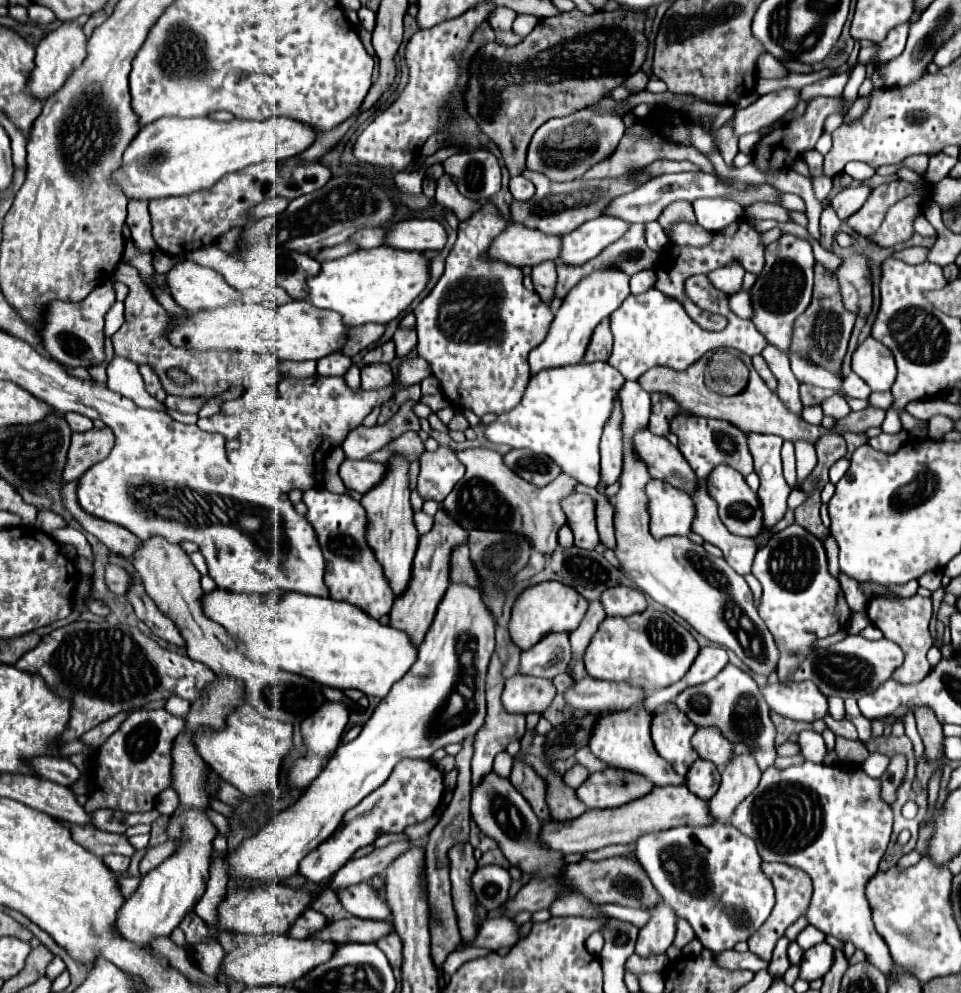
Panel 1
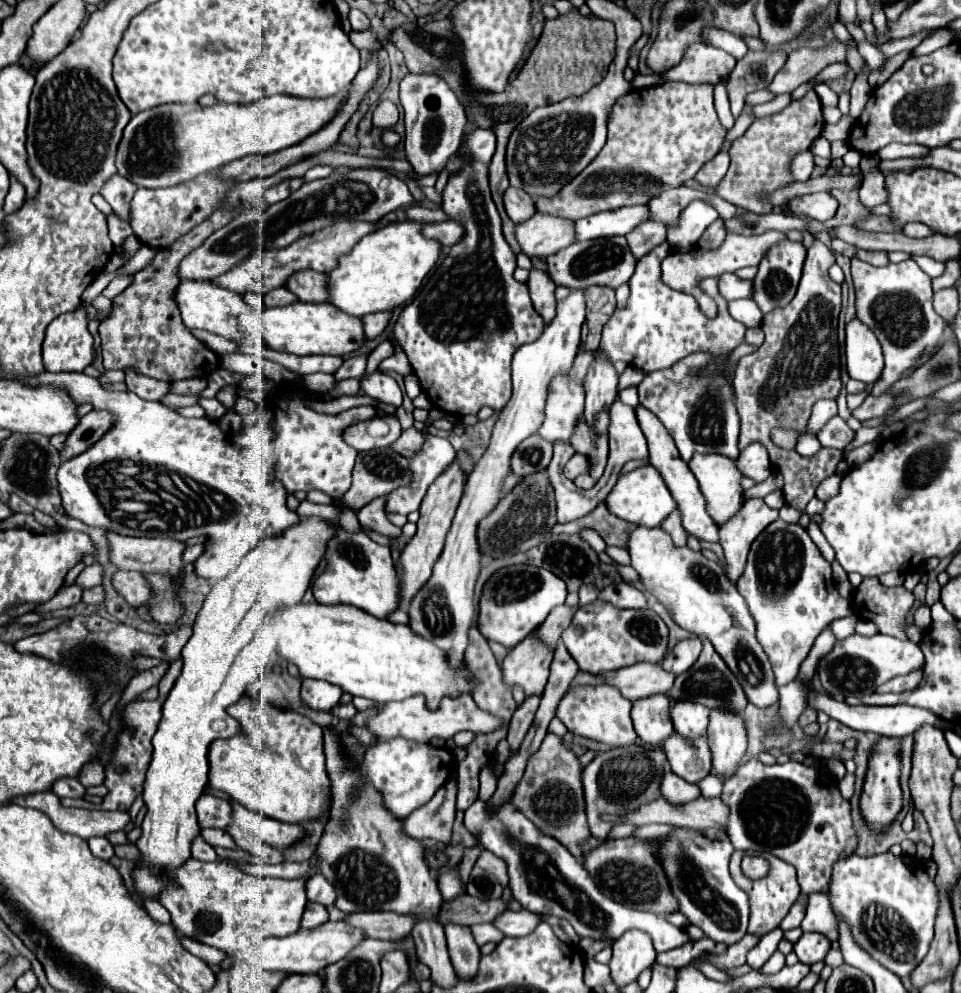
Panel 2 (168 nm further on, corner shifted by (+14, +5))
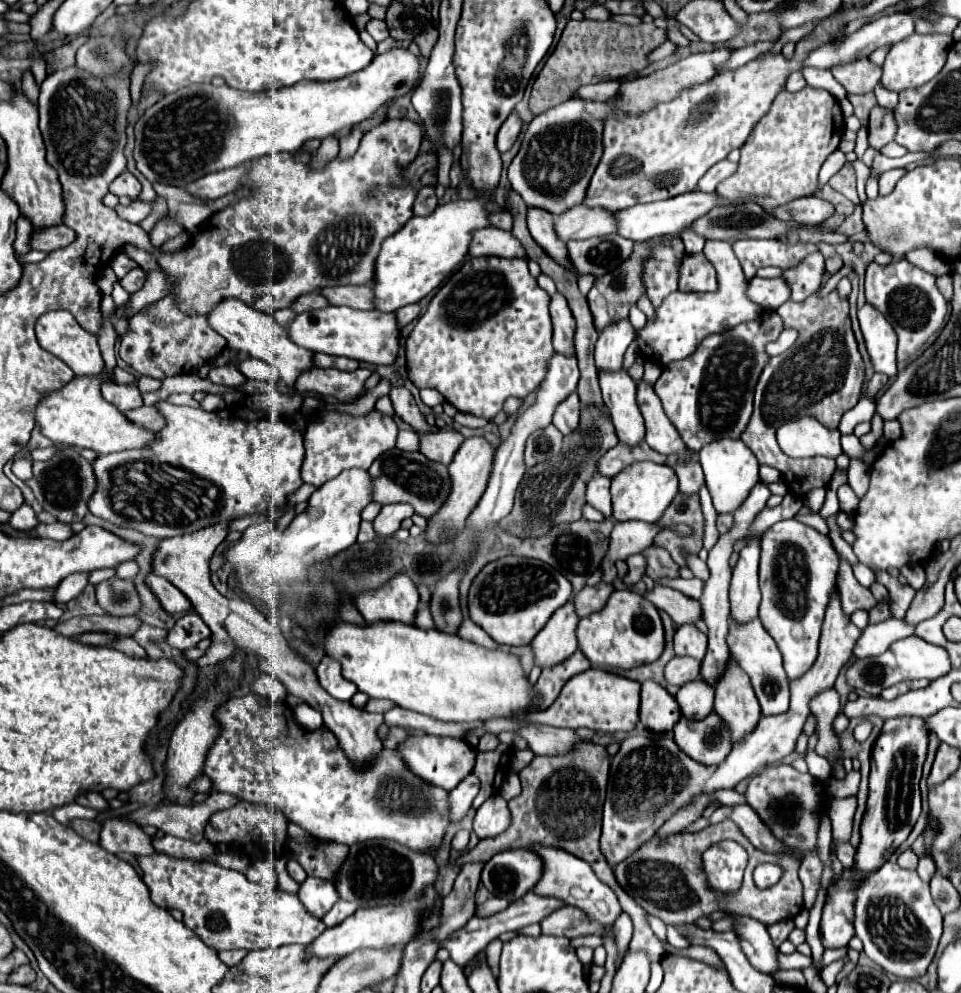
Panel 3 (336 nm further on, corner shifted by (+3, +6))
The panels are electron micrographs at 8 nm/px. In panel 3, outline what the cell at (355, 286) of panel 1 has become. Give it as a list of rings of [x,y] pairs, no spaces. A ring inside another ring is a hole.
[[[479,199],[449,201],[445,205],[437,205],[437,209],[427,217],[411,217],[403,229],[383,241],[375,259],[375,275],[371,285],[375,309],[391,313],[403,305],[421,301],[457,263],[463,261],[473,229],[487,225],[487,211]]]

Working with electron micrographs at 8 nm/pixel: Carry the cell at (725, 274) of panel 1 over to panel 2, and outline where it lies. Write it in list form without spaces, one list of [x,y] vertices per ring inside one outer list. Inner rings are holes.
[[[722,274],[718,288],[720,288],[720,294],[728,302],[730,300],[740,300],[740,298],[752,298],[752,294],[754,294],[752,280],[742,280],[736,274]]]

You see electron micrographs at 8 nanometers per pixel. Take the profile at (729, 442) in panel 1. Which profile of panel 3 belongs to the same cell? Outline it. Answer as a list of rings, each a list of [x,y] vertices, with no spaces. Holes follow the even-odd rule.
[[[765,311],[761,319],[705,337],[691,357],[663,367],[655,383],[655,393],[691,451],[699,453],[699,449],[711,441],[741,437],[751,419],[755,383],[769,361],[765,345],[775,341],[781,331],[783,323],[779,315],[775,311]]]

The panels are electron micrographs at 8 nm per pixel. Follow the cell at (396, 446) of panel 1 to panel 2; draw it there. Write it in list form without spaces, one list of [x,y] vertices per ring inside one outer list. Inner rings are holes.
[[[414,426],[404,430],[402,436],[392,444],[392,450],[396,450],[400,456],[406,456],[406,458],[412,458],[420,448],[422,444],[426,442],[426,434],[416,430]]]

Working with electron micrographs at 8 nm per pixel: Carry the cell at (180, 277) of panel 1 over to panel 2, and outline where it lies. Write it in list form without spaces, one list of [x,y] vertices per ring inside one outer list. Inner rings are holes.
[[[182,280],[176,288],[176,302],[180,302],[180,312],[182,312],[182,322],[186,324],[186,328],[194,328],[194,330],[206,330],[212,334],[218,334],[226,340],[232,340],[240,346],[244,344],[256,344],[260,348],[266,348],[266,342],[260,340],[252,340],[244,334],[244,330],[238,324],[238,316],[248,312],[246,302],[242,300],[240,294],[232,294],[230,290],[220,290],[218,286],[214,286],[212,282],[188,282]]]

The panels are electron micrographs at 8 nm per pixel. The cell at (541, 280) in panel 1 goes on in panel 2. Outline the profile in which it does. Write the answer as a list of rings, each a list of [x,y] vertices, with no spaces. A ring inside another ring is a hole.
[[[532,268],[530,278],[528,278],[528,288],[530,288],[532,304],[536,312],[542,316],[544,324],[552,322],[552,318],[556,316],[556,298],[554,298],[556,284],[550,280],[548,274]]]

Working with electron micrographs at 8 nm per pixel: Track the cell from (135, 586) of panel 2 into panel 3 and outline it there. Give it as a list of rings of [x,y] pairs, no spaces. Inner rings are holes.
[[[149,573],[145,583],[153,591],[153,595],[159,599],[159,603],[161,603],[161,607],[165,611],[181,613],[181,611],[189,611],[191,609],[189,599],[175,585],[171,585],[167,579],[163,579],[163,577],[155,575],[155,573]]]

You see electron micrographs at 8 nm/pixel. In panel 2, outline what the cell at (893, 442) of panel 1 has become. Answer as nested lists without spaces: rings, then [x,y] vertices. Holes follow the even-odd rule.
[[[834,416],[818,434],[818,440],[824,448],[838,448],[838,450],[844,450],[852,442],[852,438],[854,432],[846,426],[846,422],[840,416]]]

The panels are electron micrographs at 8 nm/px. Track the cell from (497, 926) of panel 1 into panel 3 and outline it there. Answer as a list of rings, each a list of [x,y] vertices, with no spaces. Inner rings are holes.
[[[559,907],[555,913],[545,917],[539,925],[541,925],[543,935],[565,935],[569,939],[601,933],[601,925],[589,921],[575,907]]]

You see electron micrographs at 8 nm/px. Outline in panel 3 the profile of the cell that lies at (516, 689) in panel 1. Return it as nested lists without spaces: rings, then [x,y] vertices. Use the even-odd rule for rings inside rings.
[[[565,603],[549,621],[547,625],[535,635],[531,641],[533,661],[537,667],[555,667],[563,663],[577,651],[575,627],[579,617],[573,611],[573,603]]]

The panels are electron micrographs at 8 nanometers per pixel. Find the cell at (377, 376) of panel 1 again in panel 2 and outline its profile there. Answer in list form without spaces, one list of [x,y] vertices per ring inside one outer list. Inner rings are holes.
[[[374,372],[370,378],[362,380],[362,390],[378,400],[378,402],[384,402],[384,404],[392,404],[392,406],[400,406],[403,401],[402,390],[400,386],[396,384],[396,380],[388,374],[380,374],[380,372]]]

